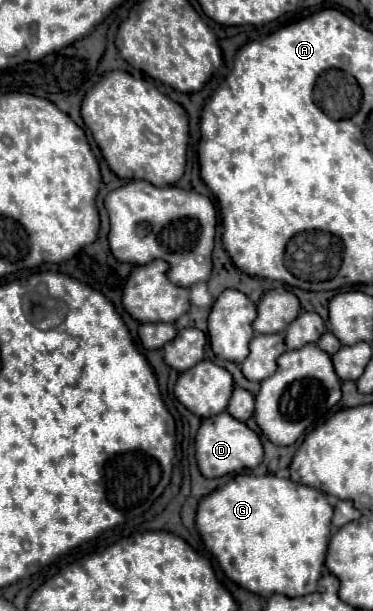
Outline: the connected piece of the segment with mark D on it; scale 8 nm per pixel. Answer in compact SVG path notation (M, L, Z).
M227 411L213 415L209 419L203 419L197 437L195 437L195 453L197 453L197 465L199 471L213 479L213 477L221 477L233 471L241 471L241 469L253 469L261 463L263 459L263 445L261 439L255 431L251 431L243 421L227 415Z

